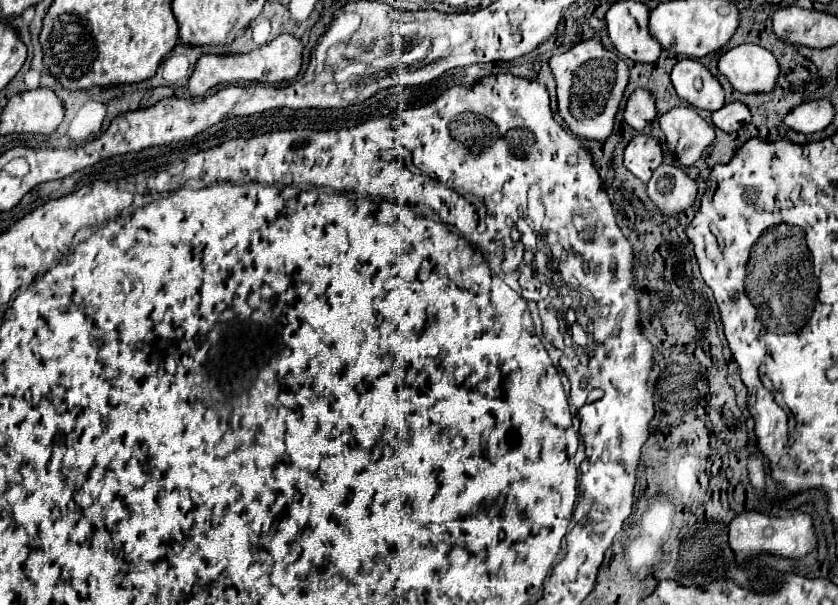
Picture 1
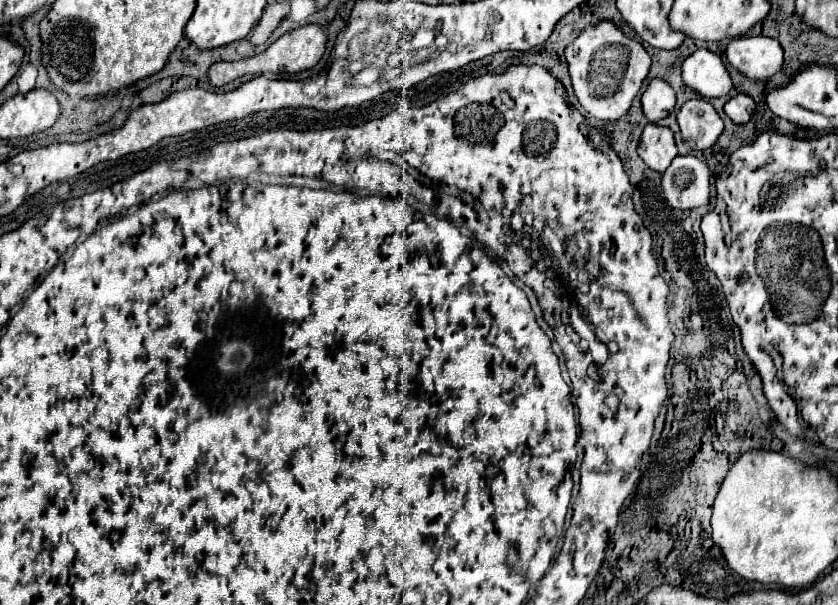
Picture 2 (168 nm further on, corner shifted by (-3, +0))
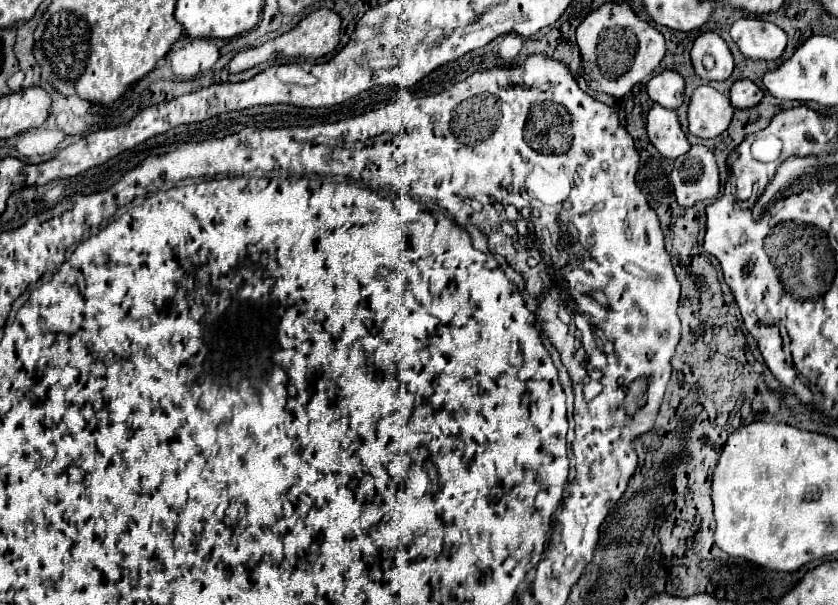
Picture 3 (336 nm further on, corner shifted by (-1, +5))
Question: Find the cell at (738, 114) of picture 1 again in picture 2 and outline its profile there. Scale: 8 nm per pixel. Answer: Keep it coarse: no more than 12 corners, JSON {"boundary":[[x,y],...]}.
{"boundary":[[746,93],[724,105],[734,123],[748,123],[756,103]]}

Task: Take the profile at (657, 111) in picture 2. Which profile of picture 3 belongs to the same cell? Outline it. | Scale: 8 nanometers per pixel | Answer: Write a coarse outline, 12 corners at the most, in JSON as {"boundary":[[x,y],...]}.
{"boundary":[[674,70],[656,74],[646,92],[674,110],[682,104],[684,80]]}

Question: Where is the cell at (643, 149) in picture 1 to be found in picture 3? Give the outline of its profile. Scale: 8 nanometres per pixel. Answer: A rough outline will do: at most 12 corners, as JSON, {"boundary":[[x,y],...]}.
{"boundary":[[654,104],[646,132],[664,158],[690,150],[676,110]]}

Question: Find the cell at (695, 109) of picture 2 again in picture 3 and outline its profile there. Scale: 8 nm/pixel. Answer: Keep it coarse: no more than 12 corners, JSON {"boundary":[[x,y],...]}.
{"boundary":[[698,86],[688,104],[688,132],[720,136],[734,114],[712,86]]}

